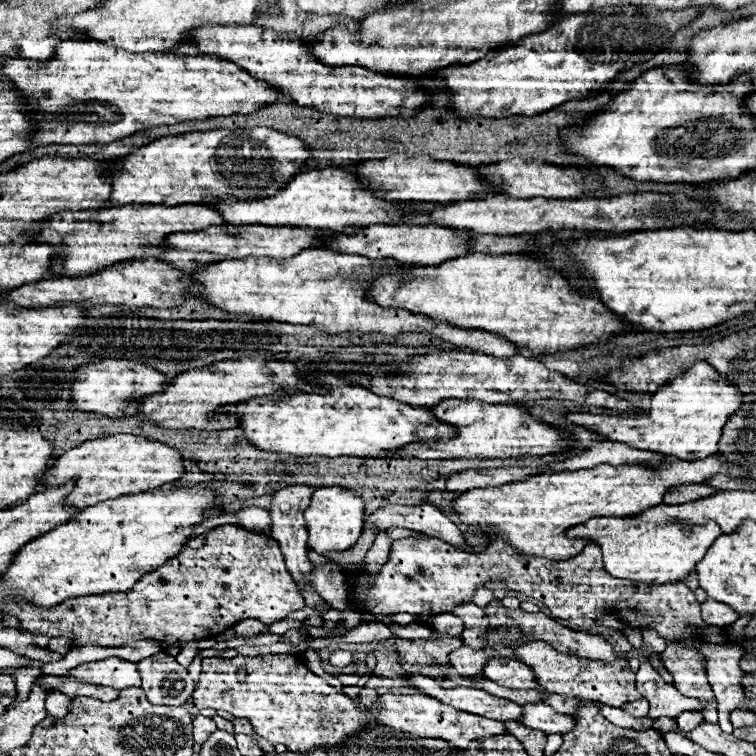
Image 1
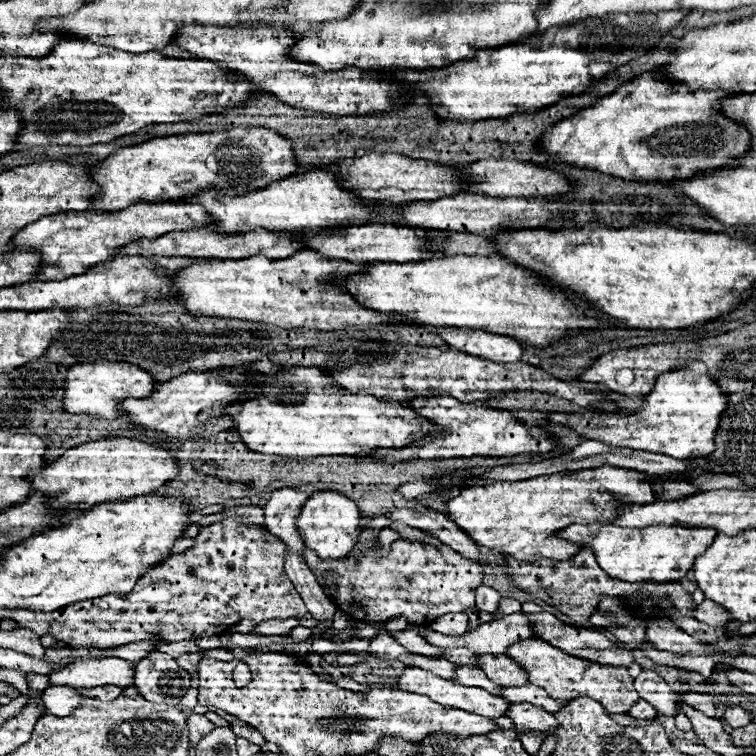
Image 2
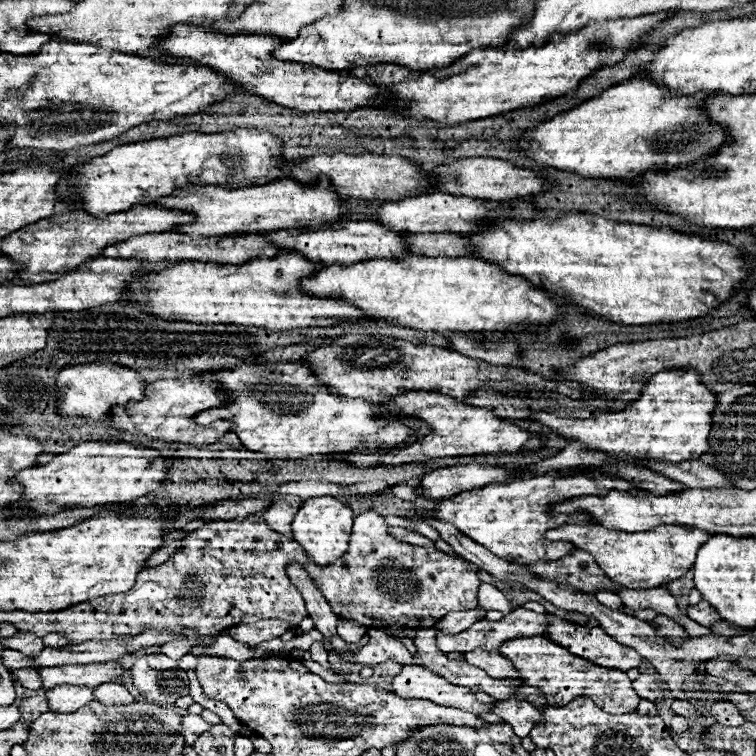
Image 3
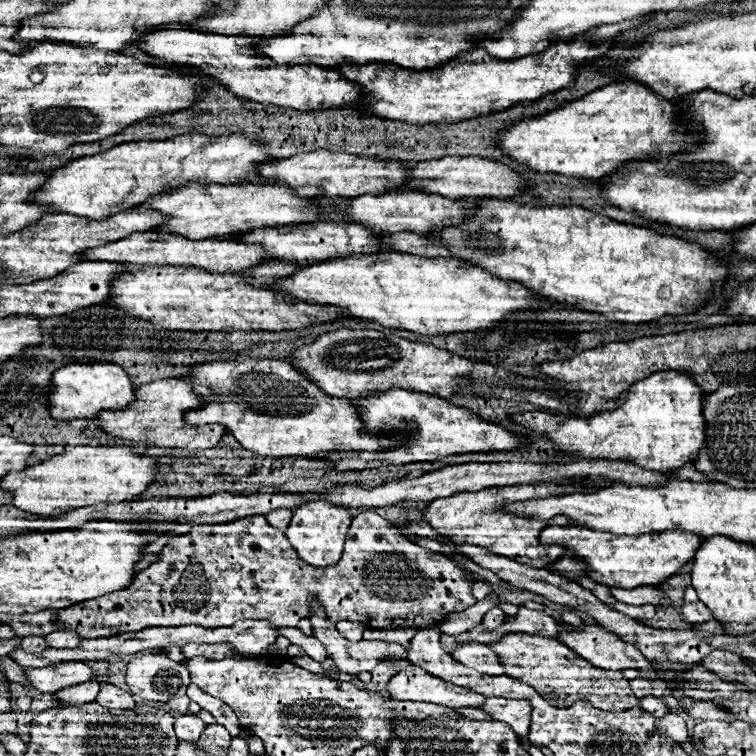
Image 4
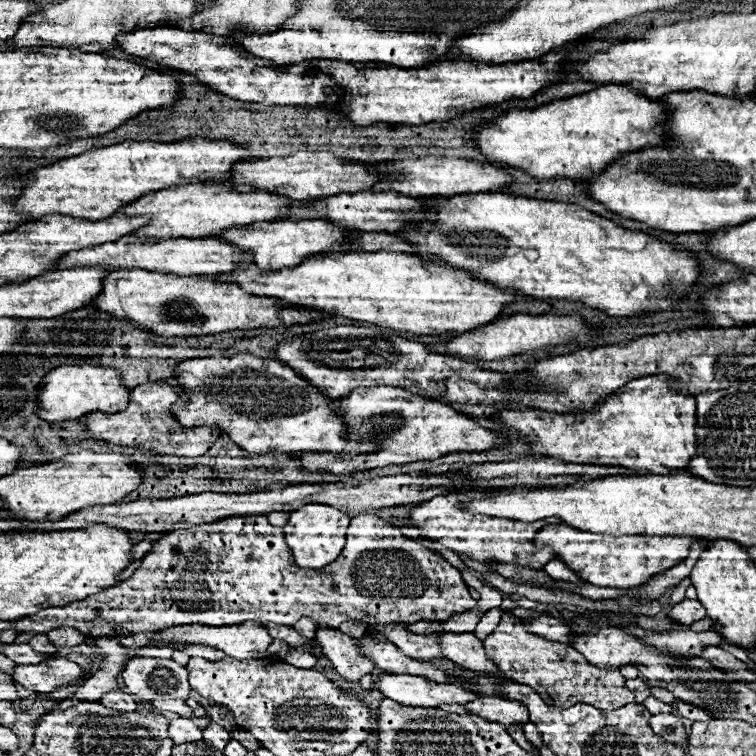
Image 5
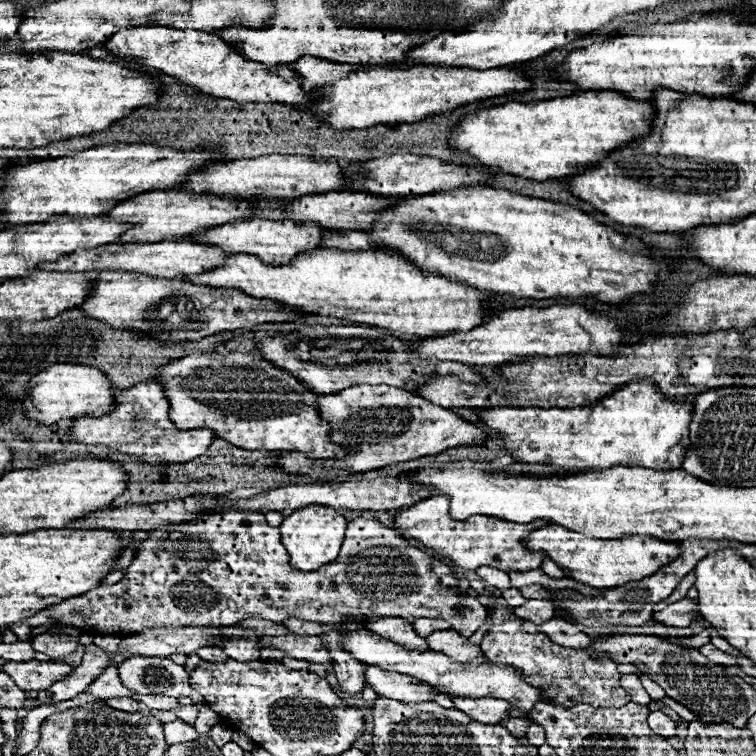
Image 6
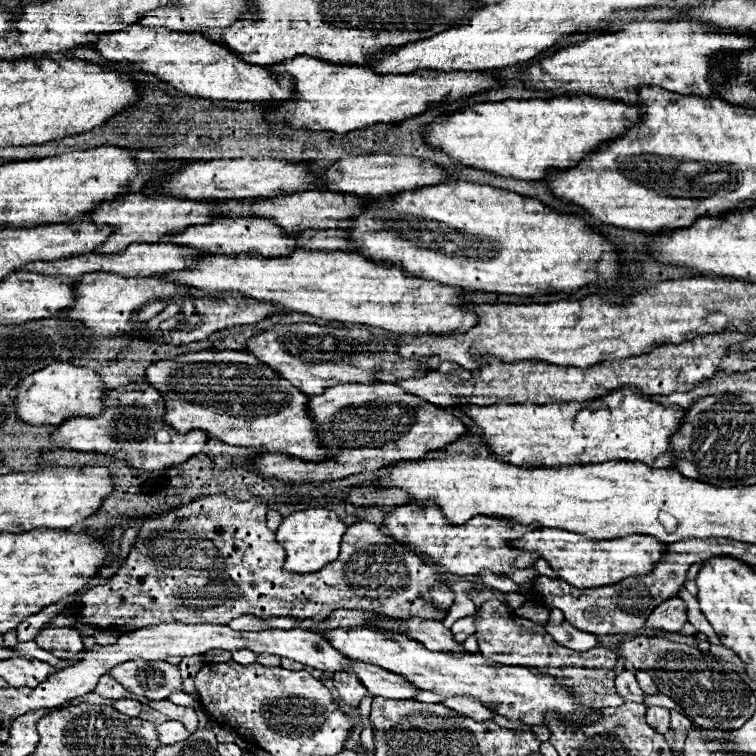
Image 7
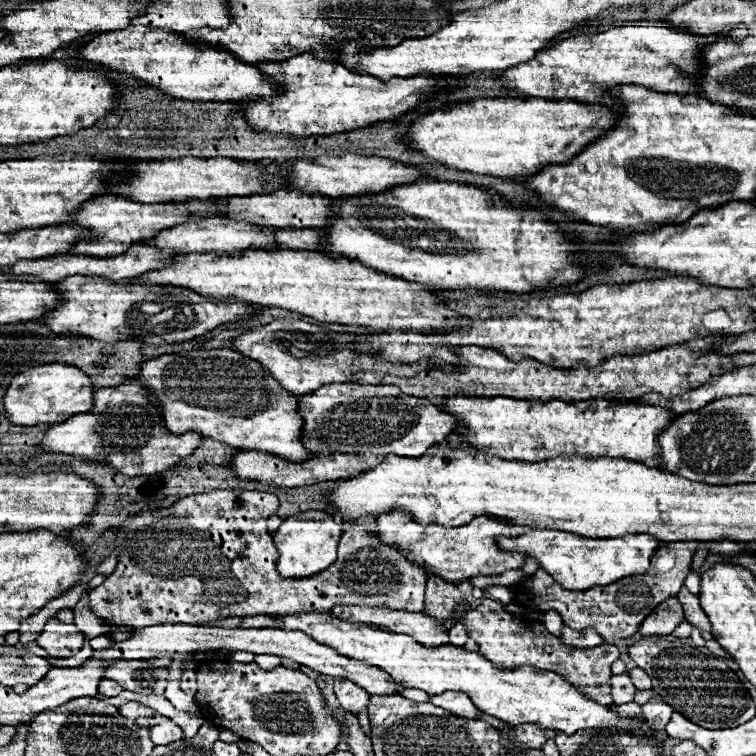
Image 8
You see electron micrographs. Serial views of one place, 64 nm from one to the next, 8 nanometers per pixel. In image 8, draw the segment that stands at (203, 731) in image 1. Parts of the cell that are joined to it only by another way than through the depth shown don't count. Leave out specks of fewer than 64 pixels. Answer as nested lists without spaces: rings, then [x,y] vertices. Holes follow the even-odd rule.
[[[168,720],[164,724],[152,726],[150,738],[154,740],[156,746],[166,746],[166,744],[172,744],[172,742],[182,740],[184,738],[184,732],[182,732],[182,728],[178,724],[174,724],[172,720]]]

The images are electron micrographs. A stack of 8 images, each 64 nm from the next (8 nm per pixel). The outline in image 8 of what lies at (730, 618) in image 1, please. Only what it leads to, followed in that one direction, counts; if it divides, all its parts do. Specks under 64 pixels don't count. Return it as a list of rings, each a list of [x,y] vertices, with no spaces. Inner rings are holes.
[[[670,598],[654,608],[654,612],[640,624],[638,632],[644,636],[654,636],[654,634],[666,636],[672,634],[682,622],[684,622],[682,604],[678,602],[678,598]]]

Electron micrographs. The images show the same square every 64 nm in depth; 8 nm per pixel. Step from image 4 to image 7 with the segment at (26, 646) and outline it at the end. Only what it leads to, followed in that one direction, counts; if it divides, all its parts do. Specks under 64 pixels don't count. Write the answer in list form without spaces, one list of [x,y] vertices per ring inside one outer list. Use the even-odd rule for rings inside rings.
[[[46,628],[34,638],[34,642],[42,650],[52,652],[56,658],[62,660],[72,660],[82,650],[80,632],[74,628]]]

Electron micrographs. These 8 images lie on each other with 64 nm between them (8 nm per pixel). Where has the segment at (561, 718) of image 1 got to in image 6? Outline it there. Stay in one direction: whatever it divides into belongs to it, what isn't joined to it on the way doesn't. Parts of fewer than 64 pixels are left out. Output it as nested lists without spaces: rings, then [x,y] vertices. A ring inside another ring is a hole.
[[[454,698],[454,706],[456,710],[466,712],[470,718],[474,720],[482,720],[484,724],[498,724],[506,718],[510,718],[510,704],[506,704],[506,700],[478,700],[478,698]]]

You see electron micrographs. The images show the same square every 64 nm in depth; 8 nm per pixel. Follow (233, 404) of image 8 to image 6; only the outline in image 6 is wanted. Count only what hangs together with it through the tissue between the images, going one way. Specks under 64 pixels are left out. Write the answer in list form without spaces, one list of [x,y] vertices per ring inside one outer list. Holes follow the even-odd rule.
[[[230,352],[230,354],[192,354],[192,356],[184,356],[180,360],[174,360],[168,366],[160,368],[160,376],[156,378],[156,382],[166,390],[166,396],[170,400],[170,420],[180,428],[180,430],[194,430],[194,428],[210,428],[216,432],[218,438],[244,448],[244,450],[268,450],[268,452],[304,452],[310,458],[340,458],[344,454],[350,454],[350,448],[342,448],[340,444],[334,444],[330,440],[330,424],[326,424],[326,420],[318,418],[318,394],[310,392],[300,380],[290,378],[290,374],[274,364],[270,364],[268,360],[264,360],[262,356],[256,354],[242,354],[242,352]]]

